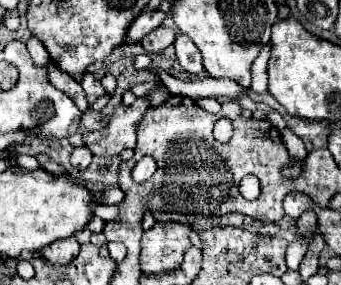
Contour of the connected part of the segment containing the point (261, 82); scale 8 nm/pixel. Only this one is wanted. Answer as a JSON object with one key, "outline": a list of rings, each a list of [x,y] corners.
{"outline":[[[271,42],[263,46],[263,50],[259,52],[257,60],[253,62],[253,84],[251,90],[257,94],[267,92],[267,62],[271,58]]]}

